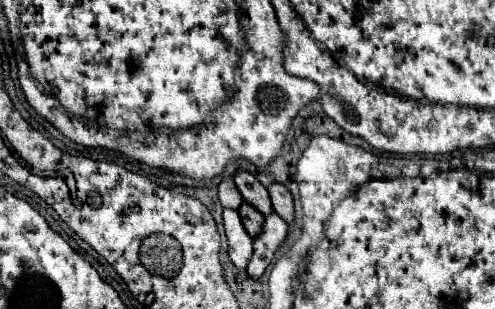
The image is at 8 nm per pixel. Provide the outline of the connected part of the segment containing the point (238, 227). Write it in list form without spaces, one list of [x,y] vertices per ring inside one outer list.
[[[224,209],[224,227],[226,227],[226,237],[230,245],[230,259],[238,269],[246,269],[250,257],[252,257],[252,237],[246,233],[238,211],[234,209]]]

